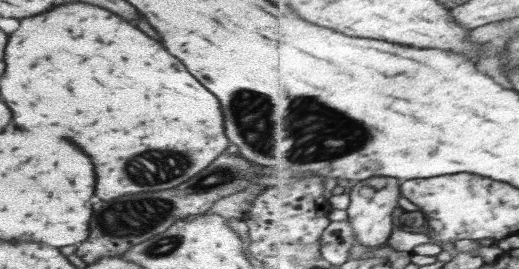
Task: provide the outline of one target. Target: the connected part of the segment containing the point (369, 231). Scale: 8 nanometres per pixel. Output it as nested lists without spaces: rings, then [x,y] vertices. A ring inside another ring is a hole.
[[[368,178],[356,182],[350,191],[351,204],[347,210],[349,220],[354,226],[358,244],[361,244],[363,250],[375,250],[386,245],[394,225],[393,212],[399,206],[401,200],[401,184],[395,178]]]

